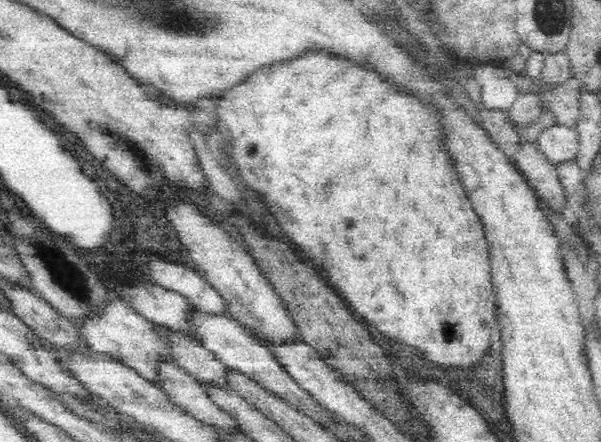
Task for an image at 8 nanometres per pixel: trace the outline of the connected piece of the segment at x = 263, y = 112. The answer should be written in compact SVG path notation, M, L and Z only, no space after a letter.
M322 54L306 56L304 60L296 60L292 64L280 63L264 67L221 94L214 104L214 124L218 128L216 131L226 138L236 180L244 180L246 186L256 192L257 198L265 204L267 216L274 218L280 228L279 234L290 244L294 244L294 250L298 250L302 258L312 260L316 266L320 266L323 280L341 296L346 309L351 314L356 312L360 318L364 318L363 324L366 327L374 326L386 340L406 348L414 348L424 362L430 362L448 372L478 370L482 360L486 358L490 341L496 337L489 255L478 215L470 209L456 175L452 175L448 168L444 151L436 143L436 135L432 133L433 116L423 112L410 99L388 95L384 86L380 86L374 76L368 76L368 72L362 72L358 67L348 67L348 63L340 64L338 60L328 60Z

